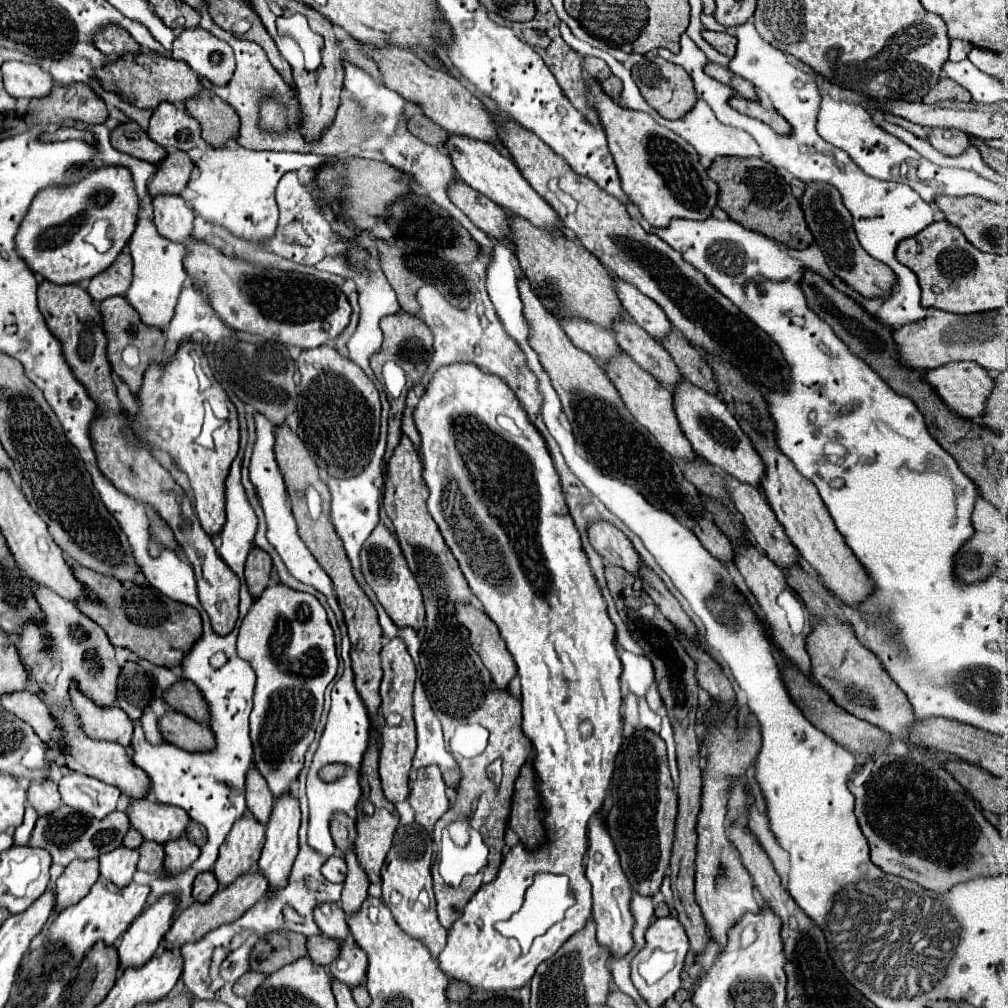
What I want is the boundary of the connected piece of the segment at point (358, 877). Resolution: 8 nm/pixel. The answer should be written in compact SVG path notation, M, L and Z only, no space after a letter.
M347 848L343 852L343 856L347 862L347 878L345 878L343 892L341 892L341 908L349 914L349 912L355 912L357 908L361 908L361 904L367 896L369 878L365 874L365 870L359 866L353 848Z

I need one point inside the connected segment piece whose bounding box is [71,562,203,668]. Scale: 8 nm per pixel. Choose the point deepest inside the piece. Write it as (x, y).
(159, 630)

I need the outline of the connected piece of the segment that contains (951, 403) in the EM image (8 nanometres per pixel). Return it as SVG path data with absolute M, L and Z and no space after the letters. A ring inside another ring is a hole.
M951 362L951 364L943 364L939 368L933 368L933 370L927 370L923 380L937 392L937 396L941 398L941 402L951 410L955 412L957 416L961 418L979 418L985 410L985 400L989 396L989 392L993 390L995 382L993 378L987 374L985 368L977 366L977 364L971 364L971 362Z

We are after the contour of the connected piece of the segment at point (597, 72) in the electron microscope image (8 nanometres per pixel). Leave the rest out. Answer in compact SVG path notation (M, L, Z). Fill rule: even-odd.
M585 56L583 58L583 68L587 70L587 74L595 80L605 80L611 72L609 72L609 66L601 60L601 58L593 58L593 56Z

